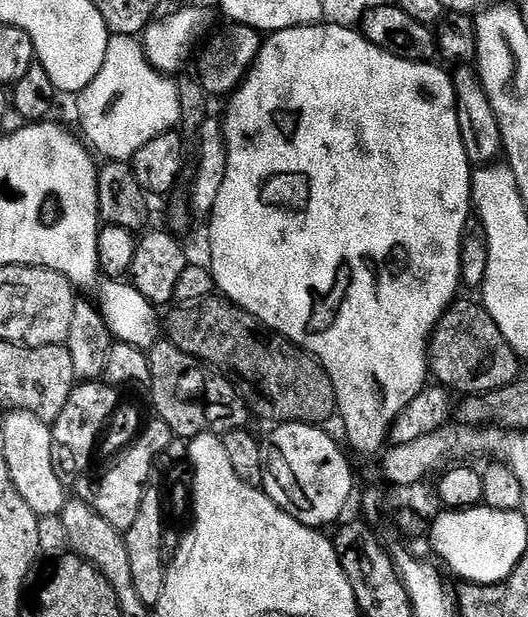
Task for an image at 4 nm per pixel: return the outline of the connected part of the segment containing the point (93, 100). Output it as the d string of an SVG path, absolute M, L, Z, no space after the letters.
M113 35L103 67L77 99L77 115L88 146L102 160L129 161L147 141L174 130L181 123L181 106L178 84L172 81L168 74L161 74L145 59L142 44L136 38Z

